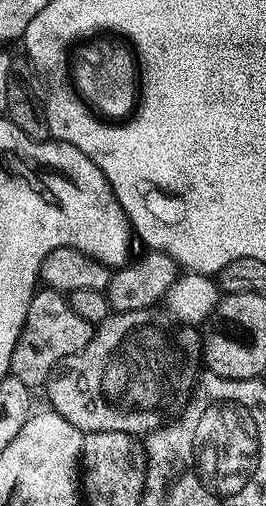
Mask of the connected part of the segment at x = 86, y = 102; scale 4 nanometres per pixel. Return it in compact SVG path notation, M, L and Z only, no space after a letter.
M90 29L82 37L74 37L66 45L64 79L72 96L86 109L90 121L98 121L102 129L126 129L132 119L142 114L142 81L132 81L132 102L126 109L126 51L138 51L134 37L126 37L122 29Z

